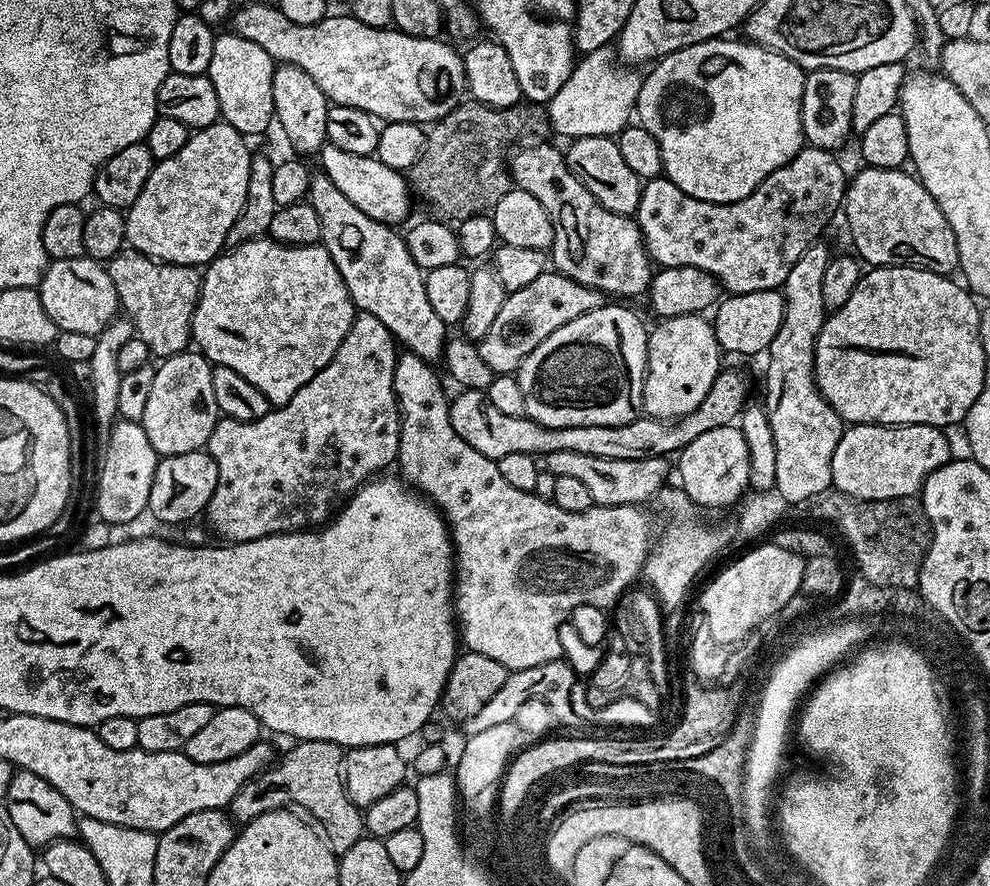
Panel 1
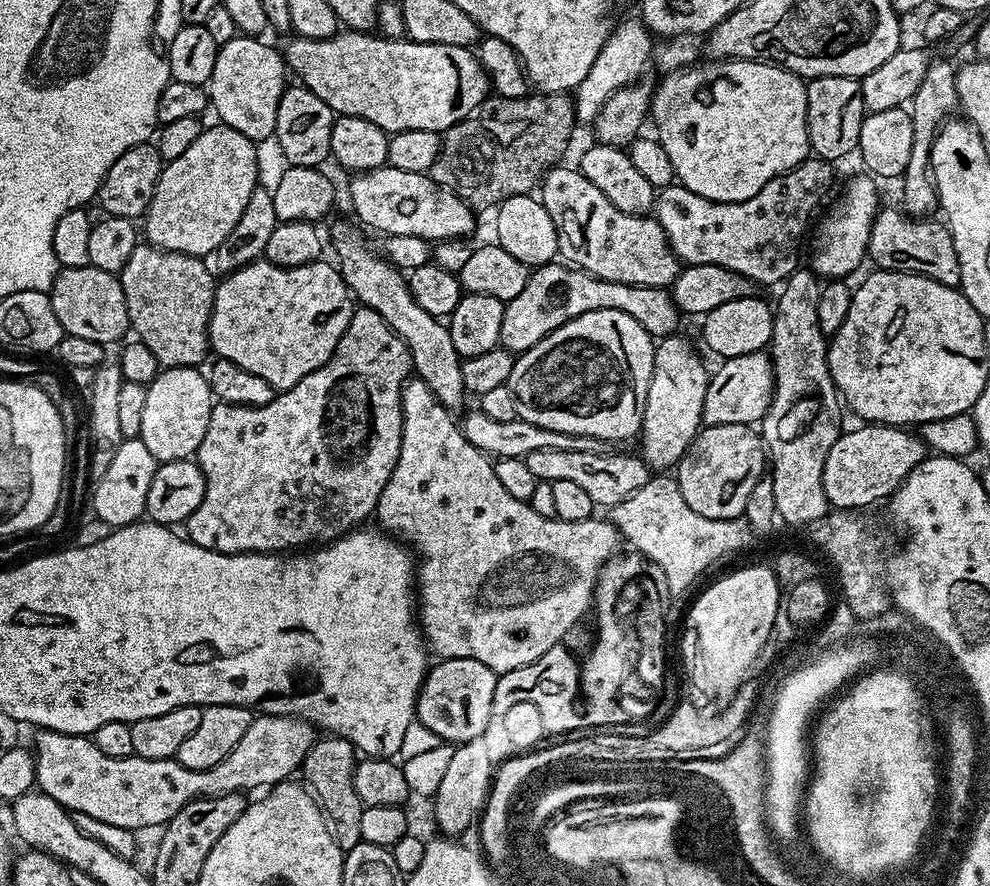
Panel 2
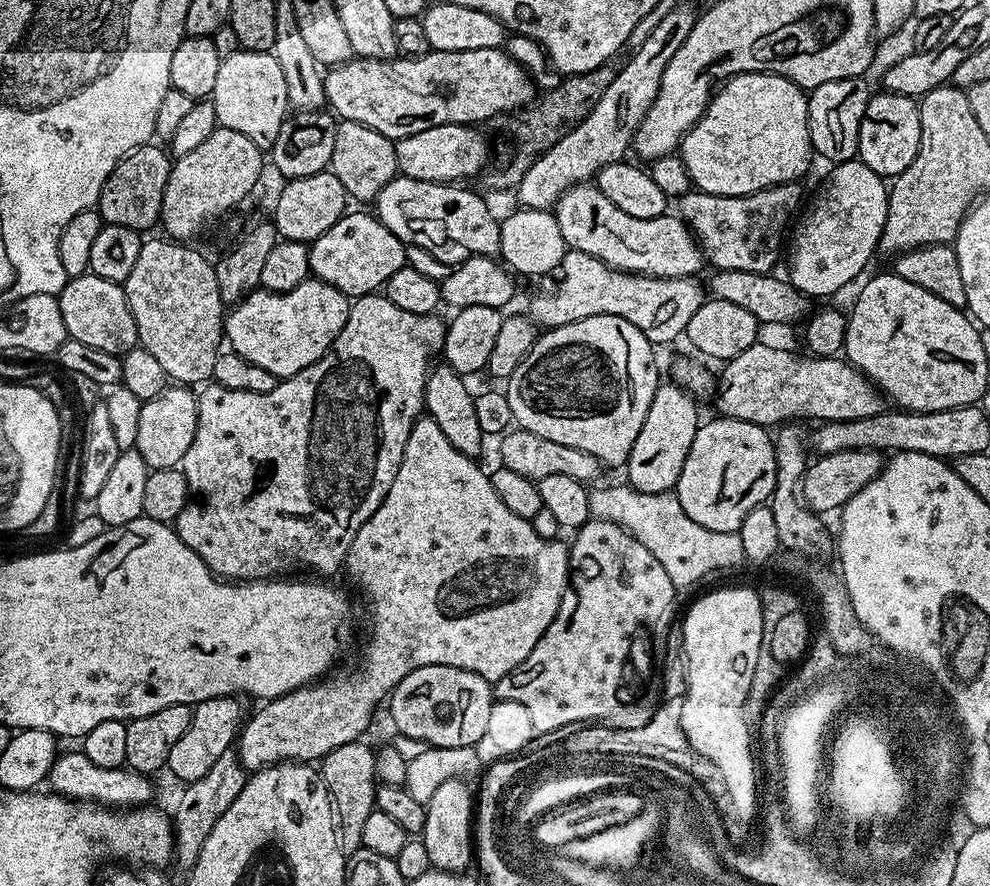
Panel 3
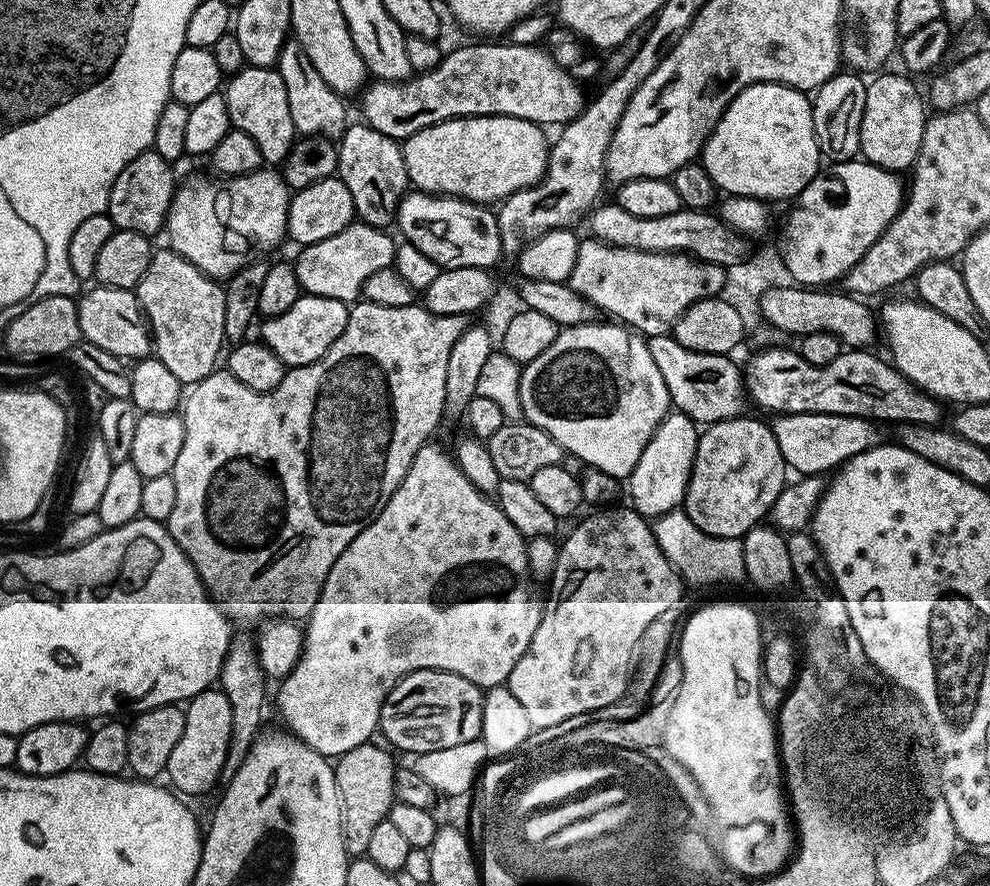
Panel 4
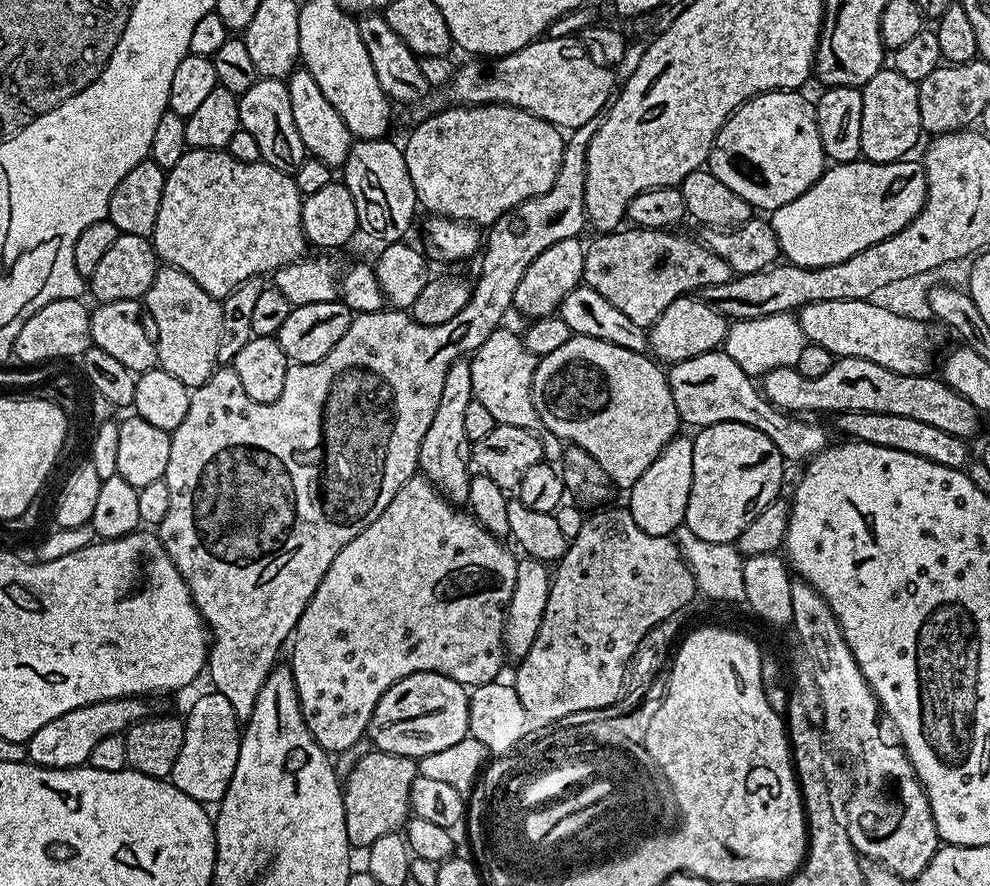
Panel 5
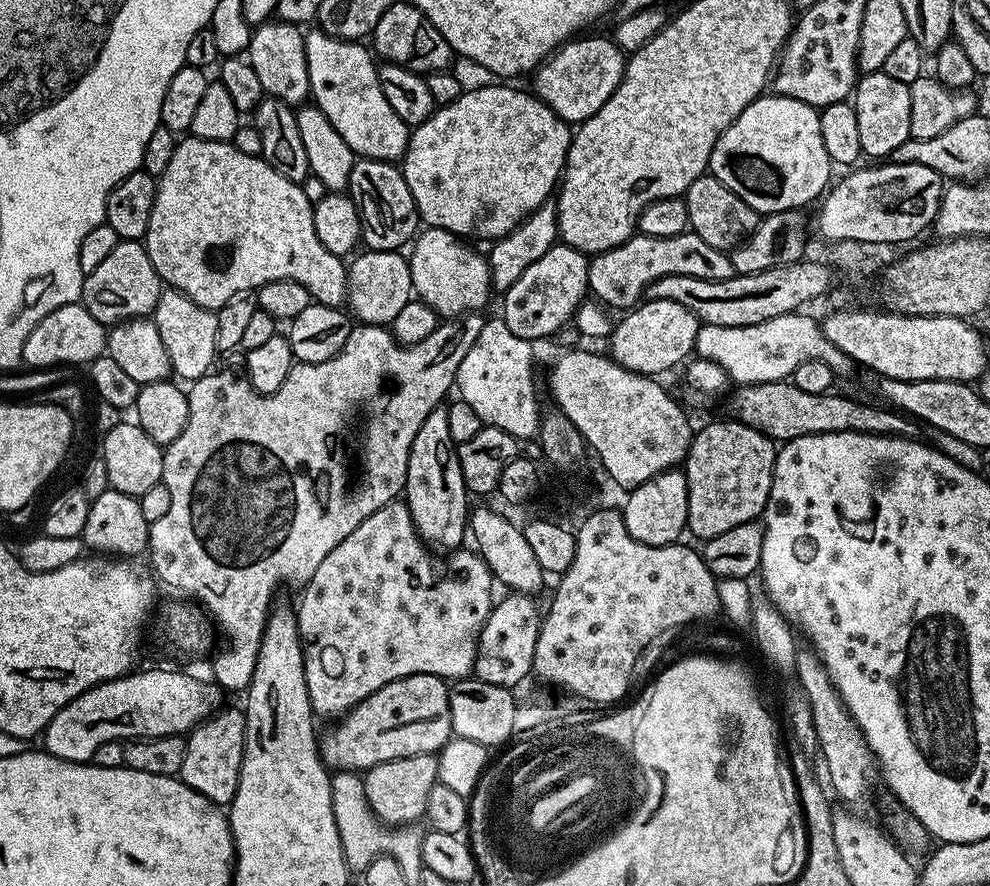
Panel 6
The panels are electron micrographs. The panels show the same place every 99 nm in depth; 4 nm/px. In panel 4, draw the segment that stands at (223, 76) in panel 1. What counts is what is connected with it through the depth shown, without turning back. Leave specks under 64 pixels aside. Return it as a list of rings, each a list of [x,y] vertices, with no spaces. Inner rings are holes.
[[[245,66],[227,81],[223,94],[226,106],[230,110],[233,129],[250,134],[250,138],[254,138],[254,146],[258,146],[265,165],[283,165],[286,154],[290,154],[293,144],[298,139],[298,133],[294,126],[294,118],[290,118],[286,82],[282,82],[279,71],[275,67]]]

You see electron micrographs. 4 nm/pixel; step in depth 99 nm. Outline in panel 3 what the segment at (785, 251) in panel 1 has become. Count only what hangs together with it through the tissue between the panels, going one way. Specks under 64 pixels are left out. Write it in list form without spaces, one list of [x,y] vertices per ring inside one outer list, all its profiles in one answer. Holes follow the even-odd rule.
[[[793,182],[791,184],[775,184],[769,188],[758,190],[754,194],[745,196],[719,196],[709,192],[693,190],[679,197],[678,215],[693,232],[704,250],[709,265],[720,270],[742,270],[743,272],[767,272],[771,273],[780,256],[780,247],[785,247],[784,231],[793,223],[792,215],[801,211],[800,203],[804,200],[803,183]]]

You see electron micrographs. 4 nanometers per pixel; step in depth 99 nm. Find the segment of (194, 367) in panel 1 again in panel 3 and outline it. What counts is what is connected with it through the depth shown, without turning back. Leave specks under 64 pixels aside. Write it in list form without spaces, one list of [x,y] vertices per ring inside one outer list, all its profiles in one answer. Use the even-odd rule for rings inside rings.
[[[169,386],[152,400],[145,400],[138,418],[138,438],[135,451],[142,454],[149,469],[175,468],[181,463],[194,442],[194,430],[198,426],[197,393],[188,386]]]

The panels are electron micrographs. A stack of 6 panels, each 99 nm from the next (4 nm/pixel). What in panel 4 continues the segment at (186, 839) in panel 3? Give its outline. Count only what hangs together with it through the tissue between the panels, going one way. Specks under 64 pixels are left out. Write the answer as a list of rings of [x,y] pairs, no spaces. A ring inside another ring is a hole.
[[[237,639],[232,647],[228,649],[224,665],[220,671],[218,681],[219,691],[226,694],[226,699],[230,701],[230,746],[226,754],[224,763],[224,776],[231,778],[242,766],[246,754],[252,749],[252,743],[257,736],[261,735],[262,727],[260,723],[264,720],[264,699],[269,699],[269,681],[264,675],[264,668],[260,665],[260,657],[257,649],[252,648],[246,641]]]

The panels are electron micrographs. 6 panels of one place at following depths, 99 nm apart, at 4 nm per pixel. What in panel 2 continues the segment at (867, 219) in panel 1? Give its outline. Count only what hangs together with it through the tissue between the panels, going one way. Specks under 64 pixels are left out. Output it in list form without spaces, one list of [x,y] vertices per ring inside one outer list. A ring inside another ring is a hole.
[[[881,207],[877,211],[876,221],[872,223],[868,256],[876,263],[873,265],[886,272],[912,272],[916,276],[942,282],[942,286],[959,288],[960,267],[952,233],[943,223],[935,224],[932,218],[917,218],[896,208]]]

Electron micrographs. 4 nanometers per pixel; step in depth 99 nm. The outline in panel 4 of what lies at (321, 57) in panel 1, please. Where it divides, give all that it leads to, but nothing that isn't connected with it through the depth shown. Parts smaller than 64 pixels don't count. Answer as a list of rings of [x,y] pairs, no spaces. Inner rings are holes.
[[[476,43],[480,44],[468,44],[465,48],[449,51],[440,59],[438,66],[434,66],[434,70],[413,75],[405,81],[376,80],[369,83],[359,97],[361,98],[360,108],[364,111],[363,123],[386,134],[391,140],[403,142],[410,138],[410,134],[418,134],[418,130],[426,130],[426,126],[434,126],[438,122],[463,116],[509,116],[529,120],[541,126],[549,126],[548,124],[563,126],[584,112],[586,95],[584,96],[583,90],[580,89],[581,81],[573,77],[567,67],[564,69],[551,56],[551,51],[543,52],[543,47],[534,44]]]

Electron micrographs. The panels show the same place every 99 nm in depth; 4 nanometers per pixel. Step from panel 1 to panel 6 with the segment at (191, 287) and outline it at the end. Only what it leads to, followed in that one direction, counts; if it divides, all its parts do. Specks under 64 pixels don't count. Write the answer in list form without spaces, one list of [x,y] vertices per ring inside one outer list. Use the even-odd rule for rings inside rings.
[[[165,287],[150,318],[158,326],[166,354],[170,354],[172,371],[177,377],[181,376],[181,381],[191,382],[213,371],[215,364],[212,363],[218,359],[218,318],[213,309],[198,306],[198,302],[186,298],[186,294],[182,294],[177,288]]]

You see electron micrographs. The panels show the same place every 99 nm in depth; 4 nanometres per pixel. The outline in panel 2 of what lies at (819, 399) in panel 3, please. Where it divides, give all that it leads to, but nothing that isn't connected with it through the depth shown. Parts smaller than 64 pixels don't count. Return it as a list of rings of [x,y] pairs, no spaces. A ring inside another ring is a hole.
[[[767,351],[751,352],[727,357],[721,364],[724,365],[711,373],[708,382],[703,423],[707,426],[759,425],[772,401],[771,355]]]

